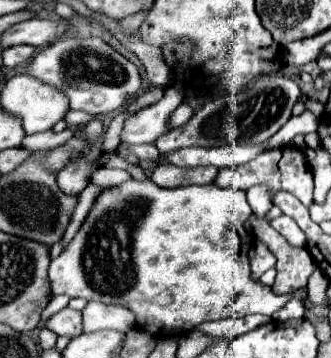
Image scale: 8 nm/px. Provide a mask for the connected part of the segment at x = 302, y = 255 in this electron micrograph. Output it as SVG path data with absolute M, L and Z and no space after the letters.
M253 219L251 229L259 241L267 245L267 249L277 257L277 279L273 283L273 291L277 295L287 295L295 289L307 285L307 279L315 271L315 263L305 247L289 245L267 221Z

